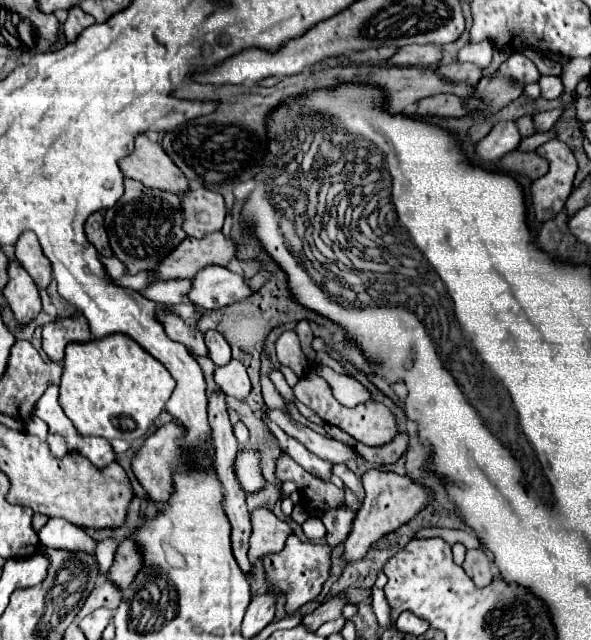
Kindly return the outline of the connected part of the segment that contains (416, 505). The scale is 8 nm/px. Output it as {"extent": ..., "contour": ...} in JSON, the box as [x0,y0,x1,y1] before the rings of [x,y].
{"extent":[344,469,430,561],"contour":[[[378,469],[366,471],[362,475],[362,485],[366,489],[366,499],[364,499],[364,503],[358,511],[360,515],[356,515],[352,531],[346,539],[344,561],[362,559],[368,553],[368,547],[372,543],[376,543],[384,533],[396,531],[398,527],[408,523],[420,511],[420,507],[424,507],[430,499],[430,491],[424,485],[416,485],[404,475],[386,473],[386,471],[378,471]]]}

